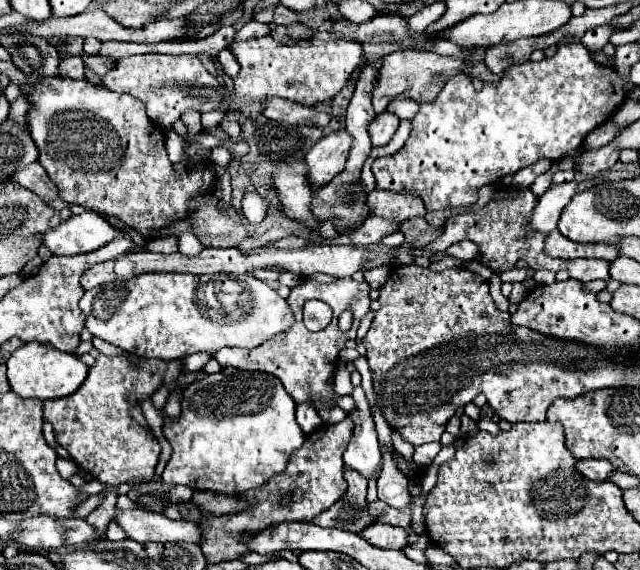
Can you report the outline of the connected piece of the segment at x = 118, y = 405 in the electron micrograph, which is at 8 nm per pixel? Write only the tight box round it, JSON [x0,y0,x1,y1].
[44,355,182,489]

